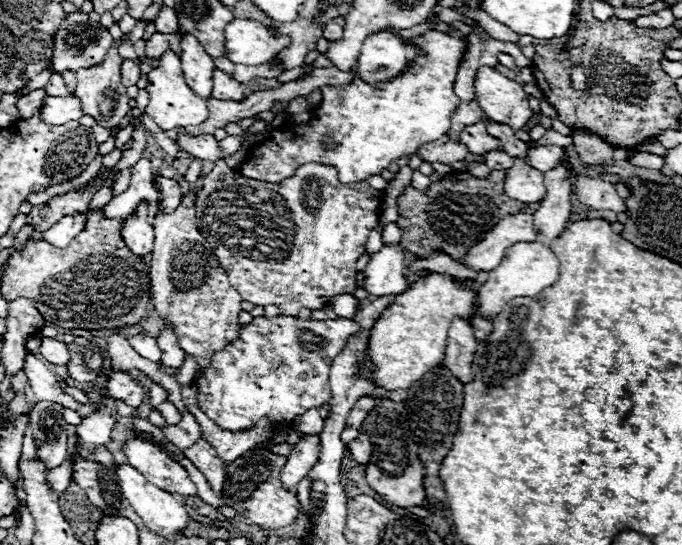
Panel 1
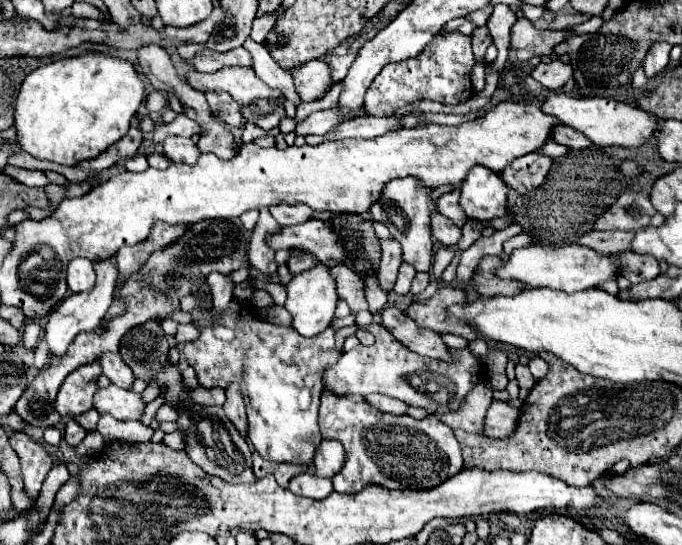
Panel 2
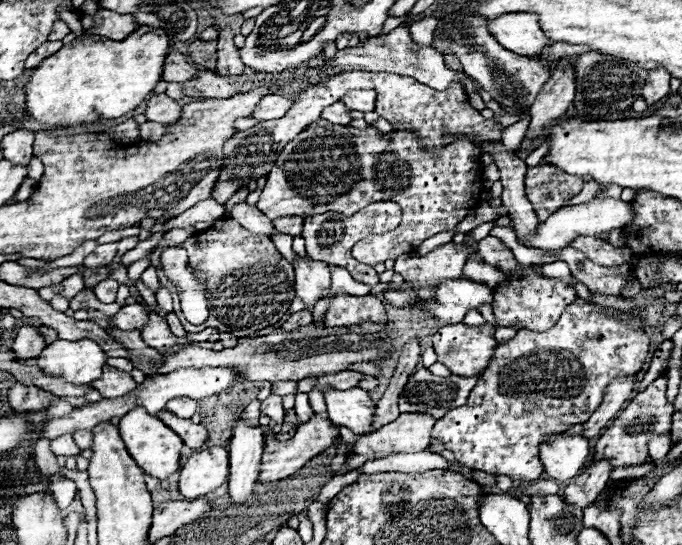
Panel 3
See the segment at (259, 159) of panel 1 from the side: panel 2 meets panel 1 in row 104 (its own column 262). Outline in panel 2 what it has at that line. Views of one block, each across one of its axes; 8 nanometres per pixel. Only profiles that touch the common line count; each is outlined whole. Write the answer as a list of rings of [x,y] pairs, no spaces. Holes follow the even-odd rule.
[[[206,278],[194,282],[192,296],[202,300],[202,306],[190,312],[192,324],[198,326],[198,340],[184,346],[186,362],[196,370],[198,384],[206,390],[221,387],[227,370],[240,370],[242,394],[248,412],[248,440],[254,450],[272,462],[310,464],[320,444],[318,406],[322,396],[322,374],[332,366],[340,352],[334,346],[334,332],[342,326],[354,324],[354,314],[334,320],[328,330],[316,338],[304,338],[294,328],[270,324],[254,318],[252,308],[246,302],[232,300],[220,318],[212,316],[212,300]]]

